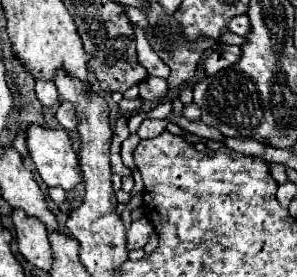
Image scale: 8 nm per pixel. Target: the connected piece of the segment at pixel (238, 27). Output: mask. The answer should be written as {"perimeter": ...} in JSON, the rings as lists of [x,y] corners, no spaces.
{"perimeter":[[[234,16],[230,22],[228,22],[228,30],[238,34],[238,36],[244,36],[248,32],[250,24],[248,24],[248,18],[246,16]]]}

